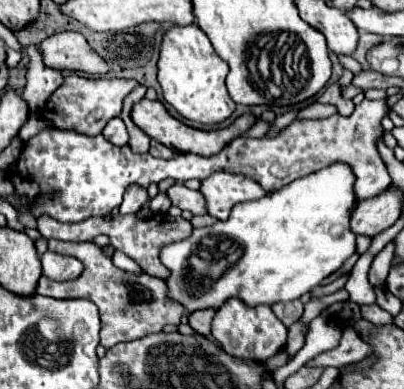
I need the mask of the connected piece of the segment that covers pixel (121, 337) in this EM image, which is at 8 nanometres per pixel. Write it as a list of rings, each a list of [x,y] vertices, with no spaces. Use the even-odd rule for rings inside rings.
[[[48,239],[48,249],[58,251],[62,255],[74,255],[76,259],[82,261],[84,271],[80,277],[62,281],[62,283],[52,281],[42,275],[38,279],[36,291],[40,295],[48,295],[54,299],[80,297],[80,299],[88,299],[88,301],[96,303],[98,311],[100,311],[100,345],[104,345],[106,349],[110,349],[122,341],[134,341],[144,335],[158,333],[166,325],[176,325],[176,321],[184,313],[184,309],[182,309],[182,305],[178,305],[178,301],[170,301],[170,297],[166,297],[166,285],[162,279],[150,277],[146,273],[132,275],[132,273],[126,273],[126,271],[114,267],[114,263],[92,241],[84,241],[84,243],[70,241],[68,243],[68,241]]]

